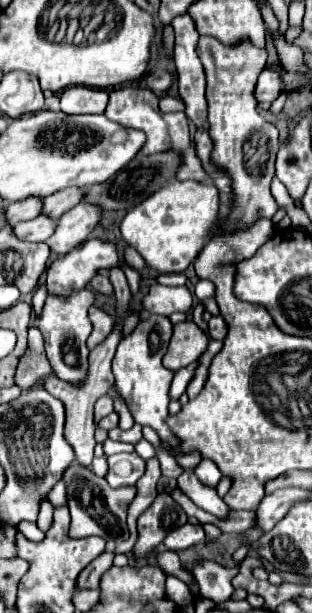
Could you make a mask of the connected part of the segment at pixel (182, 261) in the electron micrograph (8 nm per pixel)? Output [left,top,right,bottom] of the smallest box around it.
[120,180,218,272]

